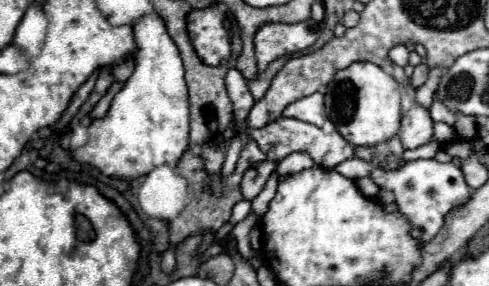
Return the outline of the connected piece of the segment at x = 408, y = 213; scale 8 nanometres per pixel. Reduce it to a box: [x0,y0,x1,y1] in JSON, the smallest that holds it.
[372,158,472,242]

